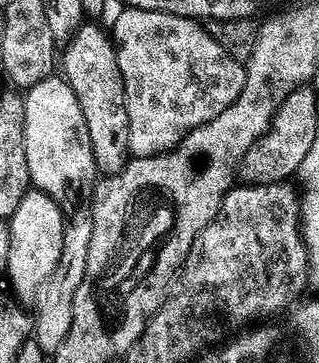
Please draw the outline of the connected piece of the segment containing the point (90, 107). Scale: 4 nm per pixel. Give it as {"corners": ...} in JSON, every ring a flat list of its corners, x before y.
{"corners":[[84,24,74,38,64,47,61,56,61,74,73,88,73,96,77,96,77,104,81,104,81,113,85,116,85,124,89,127,89,144,93,144,93,160,95,169,106,176,121,172,129,161,129,112,125,108,125,84,121,80,121,68,117,68,117,52,115,43,108,31,99,24]]}

